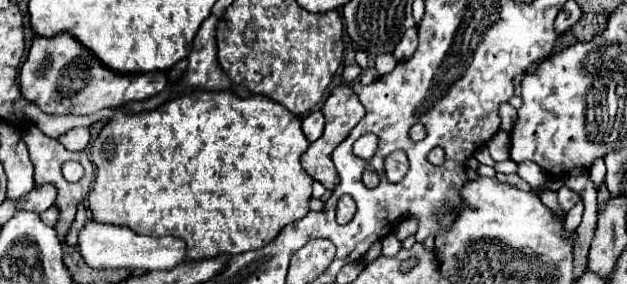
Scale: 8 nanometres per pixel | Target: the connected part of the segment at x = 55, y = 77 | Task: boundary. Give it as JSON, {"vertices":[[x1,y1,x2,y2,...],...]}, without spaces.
{"vertices":[[61,33,55,39,35,37,29,57,19,73,21,95,35,103,47,115,91,115,99,109,121,107,131,101,143,101,163,91,167,85,165,73,141,73,141,75,117,75,105,69,85,47,81,47,71,35]]}

